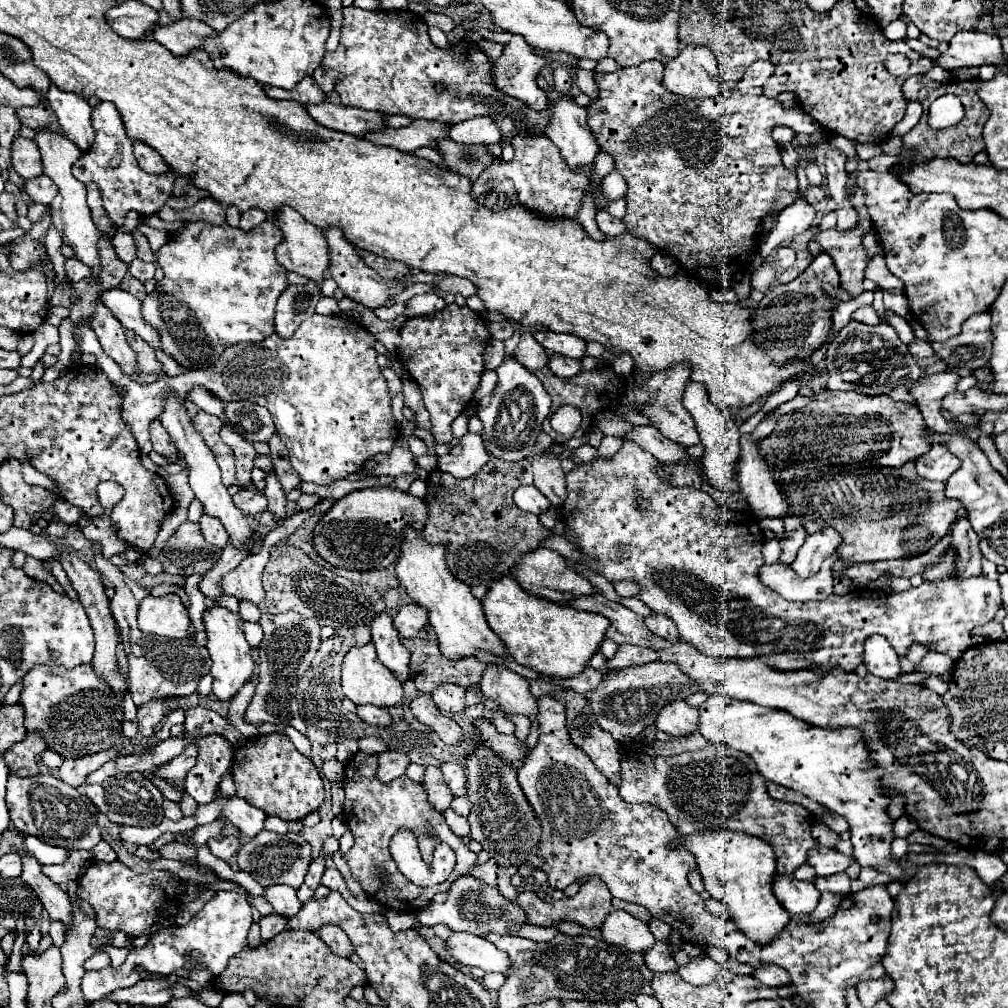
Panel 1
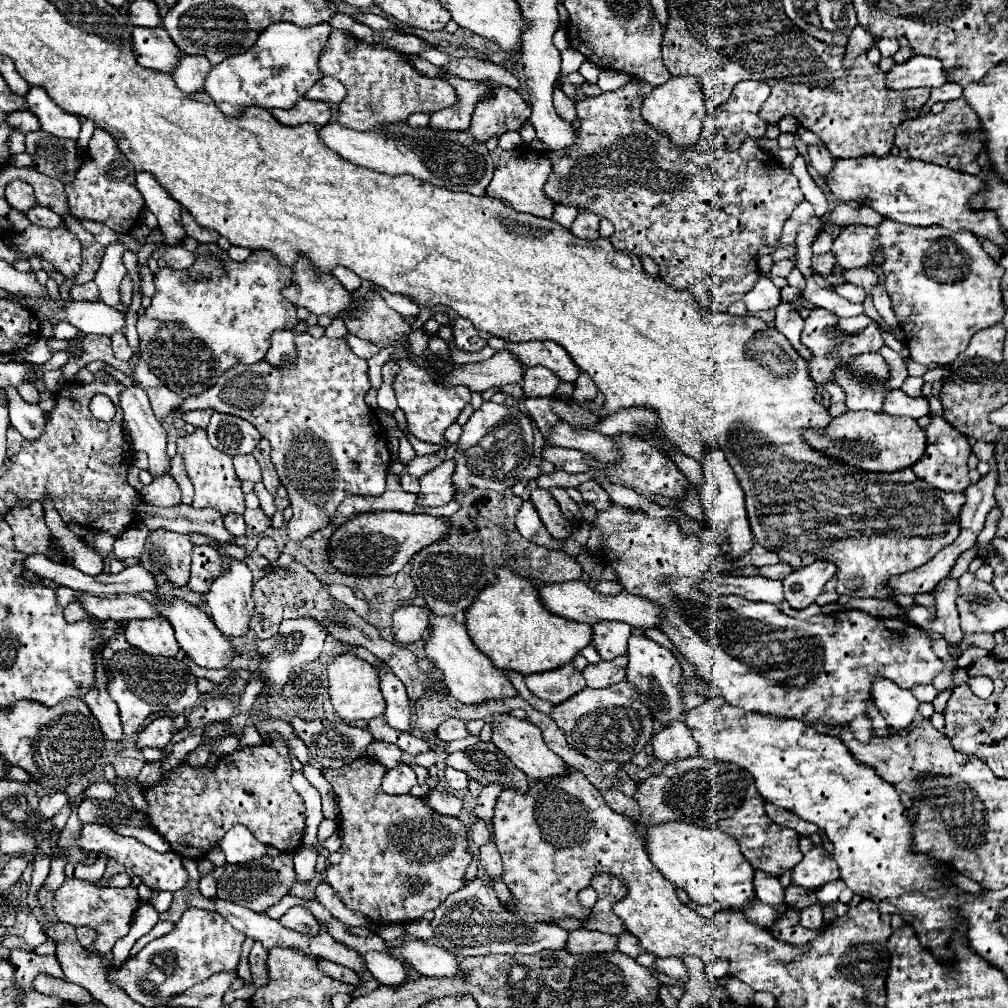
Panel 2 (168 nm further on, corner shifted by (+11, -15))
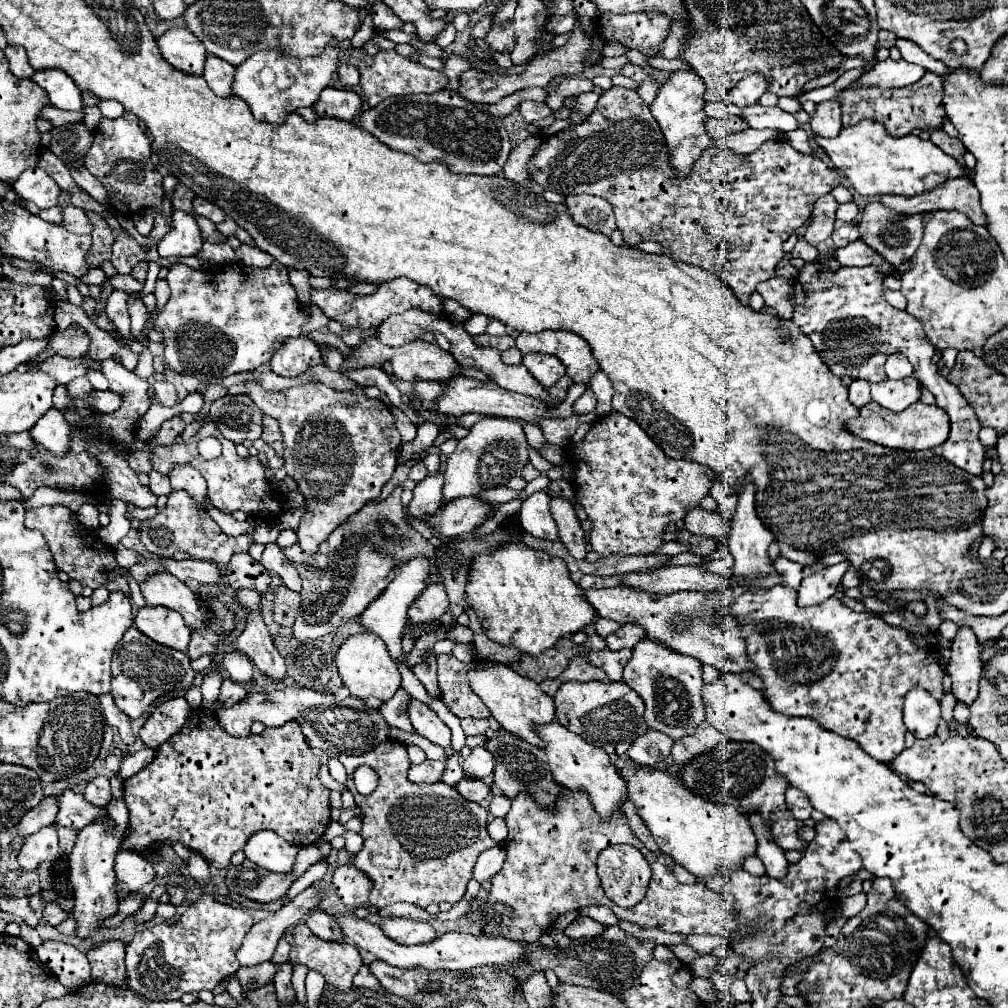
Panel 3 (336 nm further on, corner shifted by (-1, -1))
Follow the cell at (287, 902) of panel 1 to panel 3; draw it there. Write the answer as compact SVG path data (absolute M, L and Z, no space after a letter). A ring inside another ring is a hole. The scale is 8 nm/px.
M318 909L316 913L310 913L306 919L306 925L320 937L326 941L340 941L342 943L342 931L336 925L336 919L326 913L324 909Z

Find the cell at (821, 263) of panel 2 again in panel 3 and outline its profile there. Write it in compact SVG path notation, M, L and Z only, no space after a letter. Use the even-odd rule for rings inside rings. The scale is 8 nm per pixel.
M836 221L834 223L834 233L832 233L832 241L834 241L834 249L840 249L844 245L848 245L850 241L856 241L858 235L858 227L856 223L844 223L844 221Z

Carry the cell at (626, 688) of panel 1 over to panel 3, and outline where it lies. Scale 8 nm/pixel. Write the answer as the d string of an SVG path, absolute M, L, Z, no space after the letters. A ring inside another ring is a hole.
M592 681L592 683L562 683L554 695L556 721L572 733L584 737L588 743L604 749L610 757L626 755L632 741L648 731L644 721L642 697L628 689L624 681Z

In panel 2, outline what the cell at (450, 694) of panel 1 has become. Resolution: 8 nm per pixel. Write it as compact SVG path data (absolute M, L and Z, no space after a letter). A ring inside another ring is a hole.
M446 719L440 727L438 727L438 737L444 741L444 743L450 743L454 739L462 739L462 737L468 737L468 729L466 729L466 723L460 723L460 719Z

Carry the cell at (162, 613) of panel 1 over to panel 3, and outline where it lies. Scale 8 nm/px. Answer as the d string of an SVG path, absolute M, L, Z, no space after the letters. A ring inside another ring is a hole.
M142 607L134 619L134 627L160 645L186 651L190 643L190 629L184 625L180 613L164 607Z

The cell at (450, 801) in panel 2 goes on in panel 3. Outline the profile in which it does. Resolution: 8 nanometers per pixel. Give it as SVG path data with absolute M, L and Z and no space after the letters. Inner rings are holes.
M464 777L464 779L456 785L456 791L458 791L464 799L480 803L480 801L488 795L490 785L488 785L488 781L482 781L482 779L468 779L468 777Z

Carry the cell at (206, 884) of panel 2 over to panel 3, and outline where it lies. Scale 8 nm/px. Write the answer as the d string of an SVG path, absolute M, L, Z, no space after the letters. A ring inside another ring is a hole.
M214 891L200 895L174 923L160 923L138 933L126 947L128 987L150 1001L180 999L184 993L212 989L240 965L236 951L254 919L240 907L214 899Z

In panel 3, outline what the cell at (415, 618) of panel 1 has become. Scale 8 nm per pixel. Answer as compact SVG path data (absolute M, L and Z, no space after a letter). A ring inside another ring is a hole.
M436 583L436 585L426 587L422 595L410 605L408 617L412 623L430 623L430 621L440 619L446 607L448 607L446 591L440 583Z

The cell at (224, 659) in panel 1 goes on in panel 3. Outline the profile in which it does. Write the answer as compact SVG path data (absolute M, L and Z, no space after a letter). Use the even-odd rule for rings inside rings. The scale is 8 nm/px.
M156 573L150 581L140 583L140 591L148 605L162 605L178 611L190 629L202 629L208 625L210 611L200 603L200 595L184 581L178 581L170 573Z

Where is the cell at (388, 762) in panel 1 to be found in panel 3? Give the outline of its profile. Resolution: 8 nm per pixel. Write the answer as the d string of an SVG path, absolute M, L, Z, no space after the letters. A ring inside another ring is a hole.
M424 761L420 765L410 765L408 769L408 779L412 783L436 783L440 781L440 775L444 771L444 763L442 761Z

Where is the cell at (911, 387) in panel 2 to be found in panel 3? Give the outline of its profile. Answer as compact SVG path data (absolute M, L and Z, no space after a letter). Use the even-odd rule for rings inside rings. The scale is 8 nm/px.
M820 255L818 261L806 265L794 281L794 323L812 339L818 355L838 377L848 375L852 379L866 379L870 383L882 381L886 357L902 351L912 363L916 379L936 397L936 405L950 417L950 435L946 443L934 451L956 467L972 475L982 475L984 445L978 441L982 425L976 415L972 415L974 409L962 397L960 389L940 375L938 365L932 361L936 349L928 341L922 325L906 311L894 309L882 297L884 275L876 267L840 267L838 271L830 271L828 267L820 265L820 259L826 257L828 255Z

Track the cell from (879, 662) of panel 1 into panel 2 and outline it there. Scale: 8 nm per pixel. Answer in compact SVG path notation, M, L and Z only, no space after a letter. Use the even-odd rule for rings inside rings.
M876 679L872 697L888 727L892 727L892 733L906 731L918 715L920 701L912 695L912 691L902 689L888 679Z

